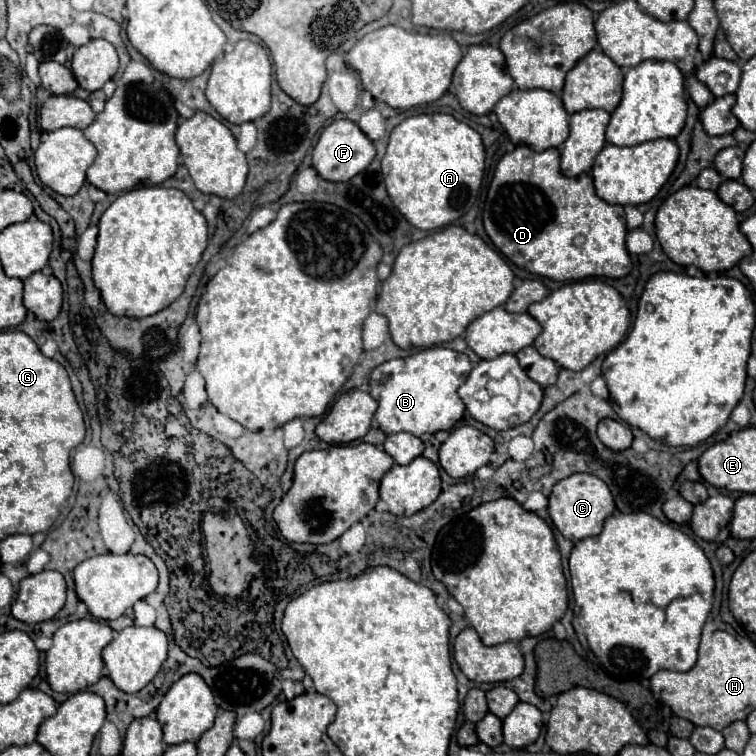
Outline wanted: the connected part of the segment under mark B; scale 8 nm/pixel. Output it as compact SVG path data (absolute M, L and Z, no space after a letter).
M430 347L410 357L378 365L370 375L370 395L378 401L378 411L374 415L378 427L388 435L408 431L416 437L424 433L450 431L464 413L464 403L456 393L460 387L460 373L464 383L470 369L470 359L450 347Z

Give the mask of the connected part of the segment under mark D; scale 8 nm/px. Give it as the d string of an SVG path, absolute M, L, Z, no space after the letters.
M526 145L516 147L512 153L506 153L494 171L486 205L484 205L484 229L496 249L506 255L514 265L542 275L554 281L578 281L584 277L626 277L632 269L630 255L626 251L626 217L620 205L610 205L602 201L592 185L590 175L580 175L568 179L560 173L560 151L532 151Z

